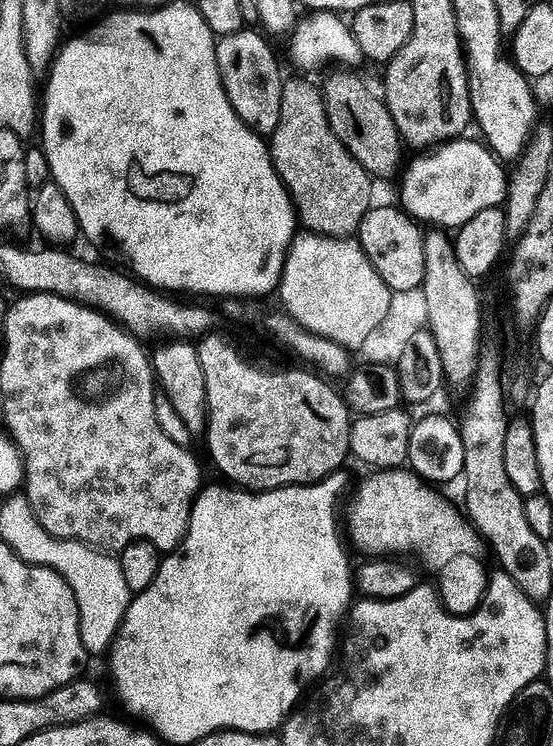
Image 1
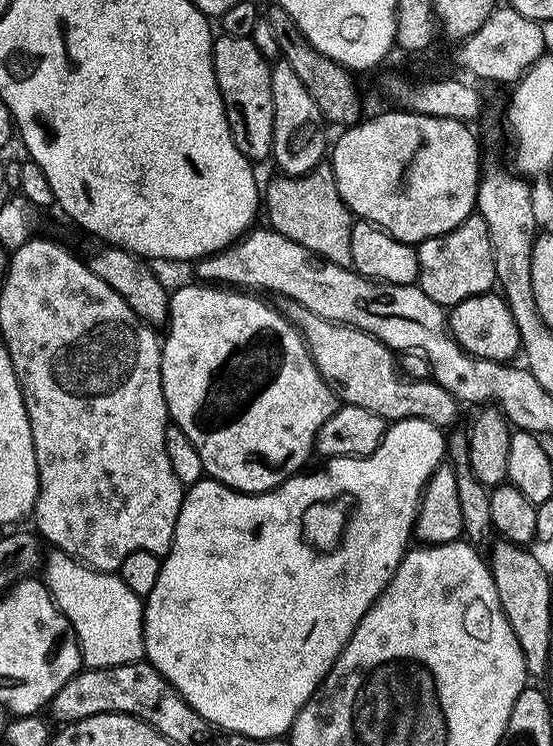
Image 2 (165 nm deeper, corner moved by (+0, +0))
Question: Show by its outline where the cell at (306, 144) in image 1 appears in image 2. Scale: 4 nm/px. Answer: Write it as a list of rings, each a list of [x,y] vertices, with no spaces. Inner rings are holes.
[[[321,166],[299,178],[280,178],[266,188],[266,216],[271,231],[280,232],[286,238],[298,242],[298,246],[306,246],[314,254],[326,258],[343,268],[352,268],[352,226],[354,215],[343,201],[339,193],[338,182],[331,167]]]

